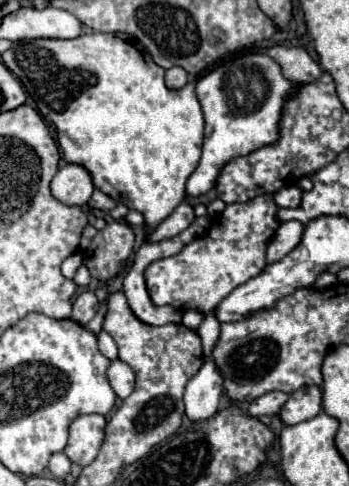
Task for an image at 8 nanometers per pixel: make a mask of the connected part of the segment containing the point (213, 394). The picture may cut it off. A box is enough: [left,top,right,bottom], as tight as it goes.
[185,357,223,421]

